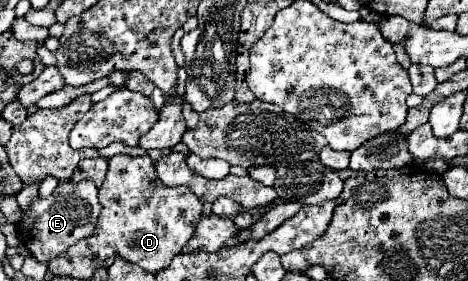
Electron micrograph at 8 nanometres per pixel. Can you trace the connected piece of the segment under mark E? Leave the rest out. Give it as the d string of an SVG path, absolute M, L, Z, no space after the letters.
M60 181L52 195L48 197L36 197L28 211L22 213L22 221L18 223L18 231L22 235L24 245L34 247L34 257L42 263L48 263L52 257L62 255L70 245L74 245L80 239L86 239L92 235L96 221L100 213L98 203L98 189L90 181Z

